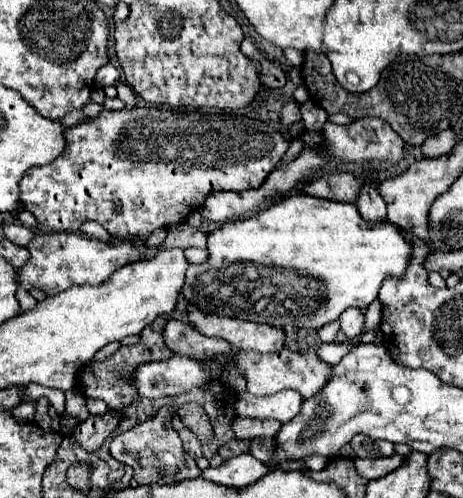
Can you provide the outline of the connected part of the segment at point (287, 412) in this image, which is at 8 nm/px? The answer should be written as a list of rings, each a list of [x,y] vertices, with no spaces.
[[[284,390],[280,396],[272,398],[256,398],[248,392],[238,394],[236,402],[236,412],[240,418],[260,418],[260,420],[278,420],[278,422],[288,422],[300,412],[302,400],[296,398],[296,392]]]

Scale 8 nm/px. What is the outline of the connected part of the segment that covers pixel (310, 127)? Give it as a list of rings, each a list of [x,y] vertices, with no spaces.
[[[314,100],[304,102],[304,104],[300,106],[300,112],[302,112],[304,128],[306,128],[308,132],[318,132],[318,130],[322,130],[328,114],[326,114],[326,110],[324,110],[318,102],[314,102]]]

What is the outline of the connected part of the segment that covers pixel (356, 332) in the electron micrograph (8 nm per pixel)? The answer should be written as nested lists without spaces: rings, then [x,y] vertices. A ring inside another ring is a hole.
[[[344,310],[344,314],[340,316],[340,330],[348,336],[348,340],[354,340],[362,334],[362,326],[364,326],[364,314],[362,310]]]

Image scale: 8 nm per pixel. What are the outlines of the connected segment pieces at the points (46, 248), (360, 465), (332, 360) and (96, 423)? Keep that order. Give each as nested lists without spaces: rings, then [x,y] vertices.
[[[52,232],[52,234],[38,234],[32,240],[32,246],[28,246],[30,260],[26,266],[18,270],[18,280],[22,288],[32,290],[42,288],[48,296],[64,292],[72,286],[100,286],[104,284],[118,268],[144,260],[150,252],[150,246],[146,240],[140,240],[136,236],[130,238],[112,238],[112,242],[100,242],[92,236],[76,234],[76,232]]]
[[[400,454],[388,456],[388,458],[376,458],[376,460],[368,460],[368,458],[356,458],[354,460],[356,470],[362,478],[366,480],[378,480],[390,472],[394,472],[396,468],[406,464],[406,458]]]
[[[330,342],[330,344],[320,344],[318,346],[318,356],[328,362],[328,364],[338,364],[350,350],[354,348],[352,342]]]
[[[114,412],[90,416],[88,420],[80,422],[74,430],[74,438],[86,452],[96,452],[106,436],[110,436],[118,426],[118,416]]]

